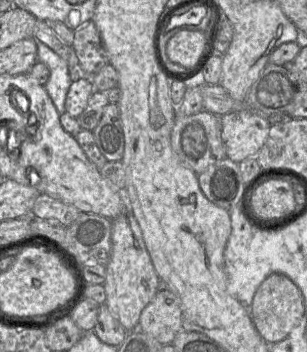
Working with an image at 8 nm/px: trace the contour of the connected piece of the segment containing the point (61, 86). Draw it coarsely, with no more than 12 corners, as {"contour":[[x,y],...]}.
{"contour":[[36,41],[38,61],[47,65],[44,85],[59,114],[72,78],[67,62]]}

